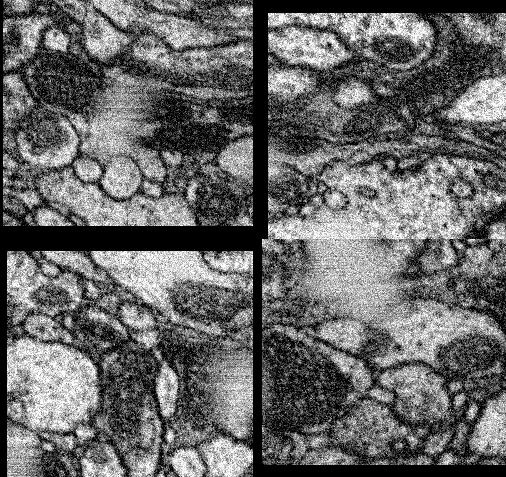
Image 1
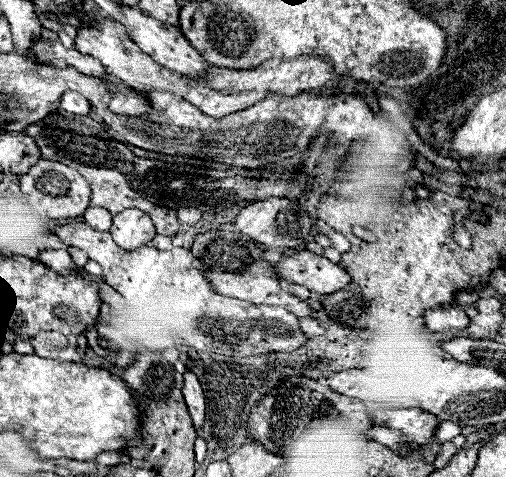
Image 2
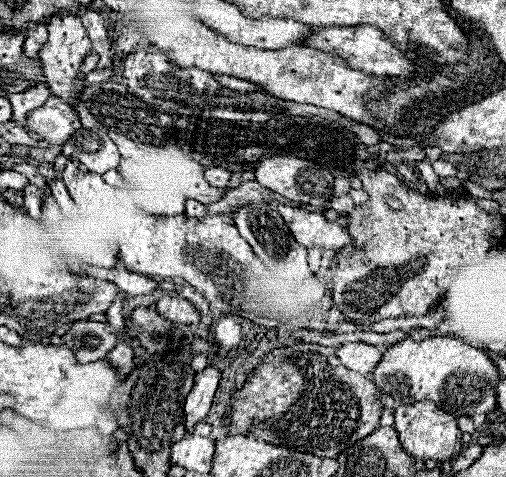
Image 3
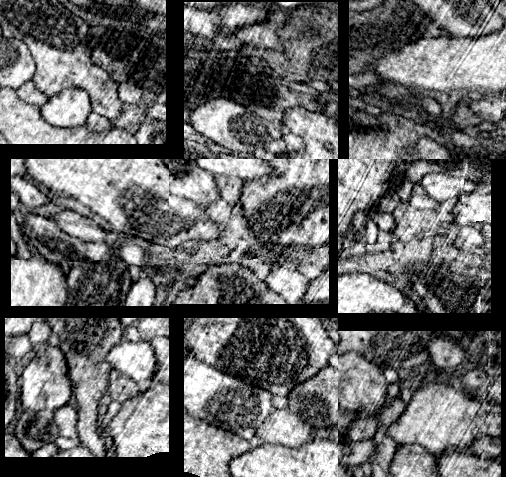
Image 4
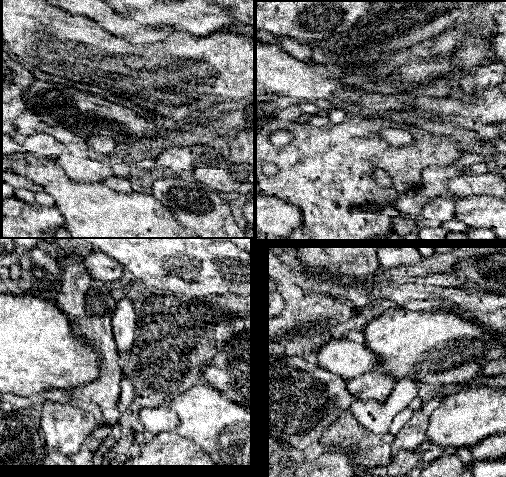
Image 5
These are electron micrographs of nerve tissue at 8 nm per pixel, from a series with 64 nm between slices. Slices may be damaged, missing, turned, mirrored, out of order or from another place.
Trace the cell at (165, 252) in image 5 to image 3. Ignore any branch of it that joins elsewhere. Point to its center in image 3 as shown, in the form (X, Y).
(209, 254)

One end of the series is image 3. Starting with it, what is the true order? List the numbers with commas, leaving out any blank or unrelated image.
3, 4, 1, 2, 5

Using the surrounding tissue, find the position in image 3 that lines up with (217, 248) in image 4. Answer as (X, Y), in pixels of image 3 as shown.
(321, 328)

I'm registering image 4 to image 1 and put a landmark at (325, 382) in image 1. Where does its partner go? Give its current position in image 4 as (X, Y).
(296, 347)

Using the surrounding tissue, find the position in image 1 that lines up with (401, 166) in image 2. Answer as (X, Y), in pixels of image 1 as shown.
(407, 132)

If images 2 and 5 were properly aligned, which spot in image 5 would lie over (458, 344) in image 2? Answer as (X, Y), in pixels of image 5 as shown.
(414, 290)

